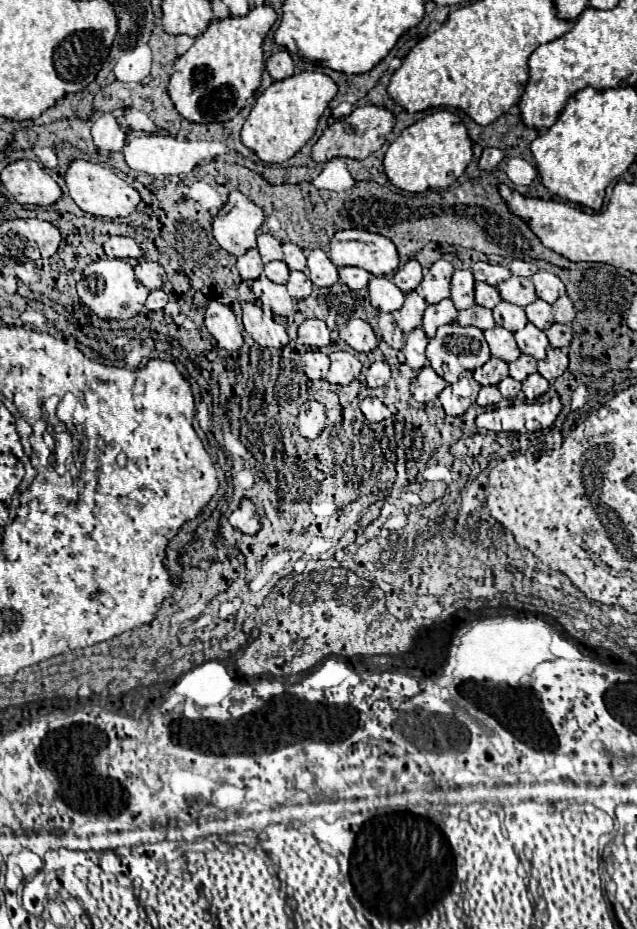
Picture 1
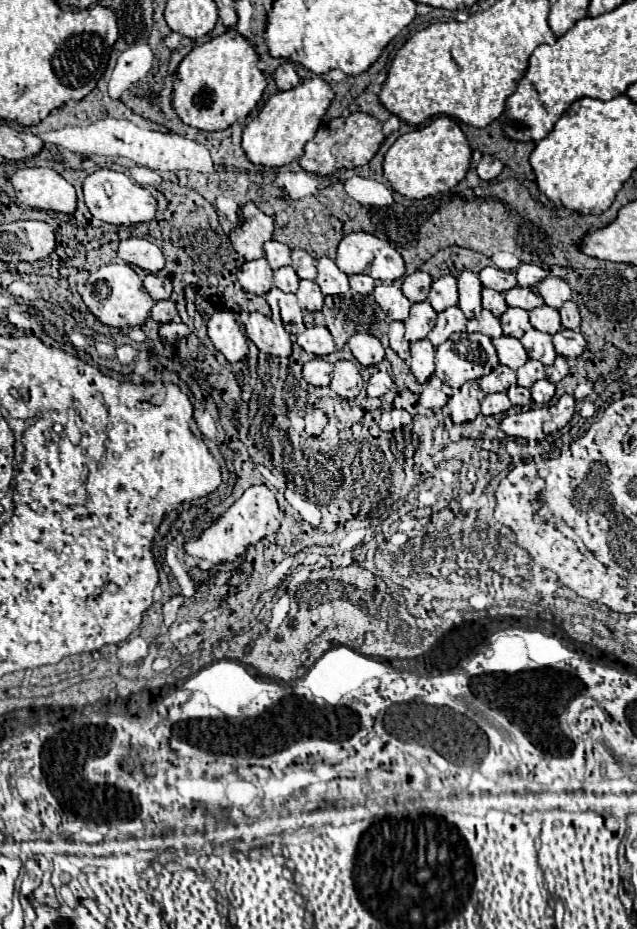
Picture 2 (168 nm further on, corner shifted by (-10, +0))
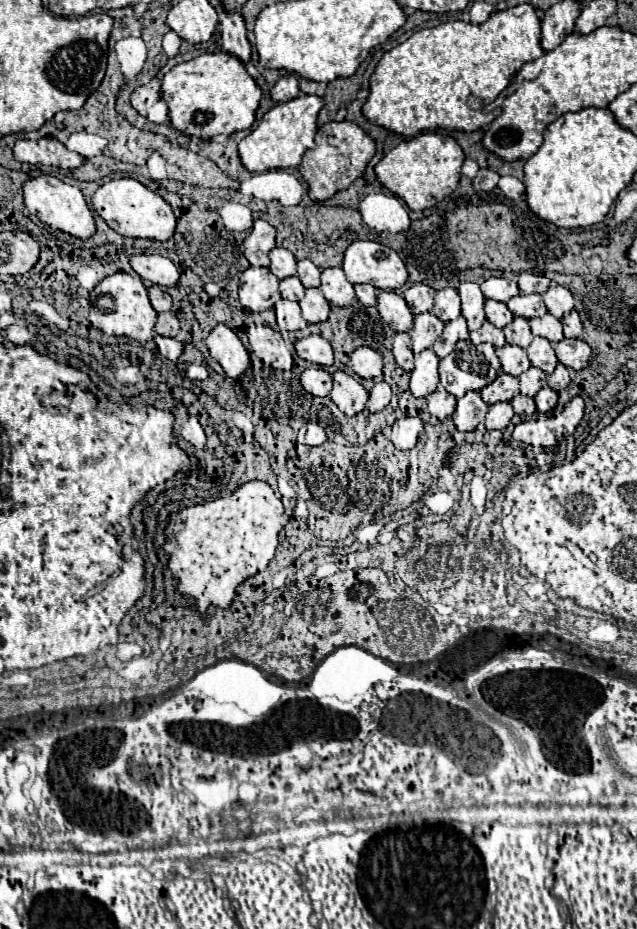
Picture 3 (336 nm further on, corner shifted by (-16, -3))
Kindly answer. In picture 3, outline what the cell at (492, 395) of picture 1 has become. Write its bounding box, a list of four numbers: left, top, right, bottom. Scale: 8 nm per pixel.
[486,402,514,430]

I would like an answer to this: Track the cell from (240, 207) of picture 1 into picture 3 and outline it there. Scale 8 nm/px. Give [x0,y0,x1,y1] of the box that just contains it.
[244,220,276,266]

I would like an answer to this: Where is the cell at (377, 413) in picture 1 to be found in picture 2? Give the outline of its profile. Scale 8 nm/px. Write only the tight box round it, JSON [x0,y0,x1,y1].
[379,408,412,433]

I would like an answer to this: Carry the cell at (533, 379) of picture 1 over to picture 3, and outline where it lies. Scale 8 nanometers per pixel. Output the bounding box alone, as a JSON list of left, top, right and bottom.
[534,386,558,412]

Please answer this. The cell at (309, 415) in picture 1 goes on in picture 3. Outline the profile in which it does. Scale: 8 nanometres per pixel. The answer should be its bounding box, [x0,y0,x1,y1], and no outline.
[298,422,326,446]

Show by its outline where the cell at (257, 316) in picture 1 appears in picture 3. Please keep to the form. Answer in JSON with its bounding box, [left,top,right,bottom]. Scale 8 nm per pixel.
[248,324,294,370]

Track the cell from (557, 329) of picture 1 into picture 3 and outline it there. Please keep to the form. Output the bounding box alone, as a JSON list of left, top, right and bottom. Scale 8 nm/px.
[554,338,592,370]

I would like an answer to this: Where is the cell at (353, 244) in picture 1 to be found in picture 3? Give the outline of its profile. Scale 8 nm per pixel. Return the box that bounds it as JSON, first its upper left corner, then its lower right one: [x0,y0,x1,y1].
[342,240,408,290]

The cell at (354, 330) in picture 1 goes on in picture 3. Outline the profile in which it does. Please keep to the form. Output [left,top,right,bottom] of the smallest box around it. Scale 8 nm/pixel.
[350,346,382,380]

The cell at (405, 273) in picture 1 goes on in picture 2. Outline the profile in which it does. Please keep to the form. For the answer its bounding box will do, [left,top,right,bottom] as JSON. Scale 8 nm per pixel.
[402,271,430,303]

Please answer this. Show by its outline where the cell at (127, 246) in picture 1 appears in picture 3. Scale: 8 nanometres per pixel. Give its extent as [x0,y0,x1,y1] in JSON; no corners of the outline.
[130,254,180,286]

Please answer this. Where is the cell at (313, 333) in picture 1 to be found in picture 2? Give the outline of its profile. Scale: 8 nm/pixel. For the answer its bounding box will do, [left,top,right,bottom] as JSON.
[296,325,334,357]

